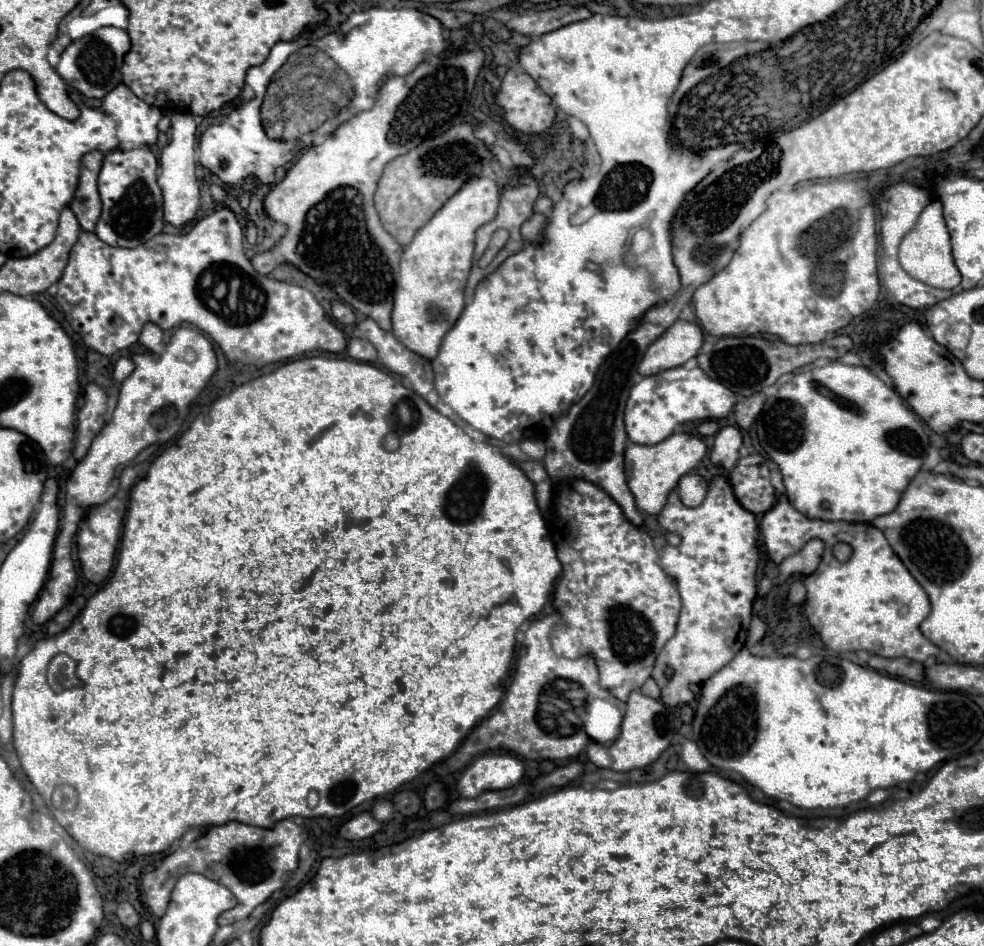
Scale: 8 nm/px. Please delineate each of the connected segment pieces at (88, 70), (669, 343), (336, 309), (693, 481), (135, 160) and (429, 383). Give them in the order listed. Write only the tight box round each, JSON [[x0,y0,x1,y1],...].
[[57,28,131,98],[639,320,703,376],[331,300,355,324],[677,474,707,506],[95,148,165,248],[353,318,437,404]]

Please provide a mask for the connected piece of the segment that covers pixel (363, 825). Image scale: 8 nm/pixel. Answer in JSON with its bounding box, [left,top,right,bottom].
[341,812,381,840]

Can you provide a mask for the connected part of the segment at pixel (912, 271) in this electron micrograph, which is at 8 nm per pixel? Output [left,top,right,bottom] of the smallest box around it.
[901,198,961,288]

